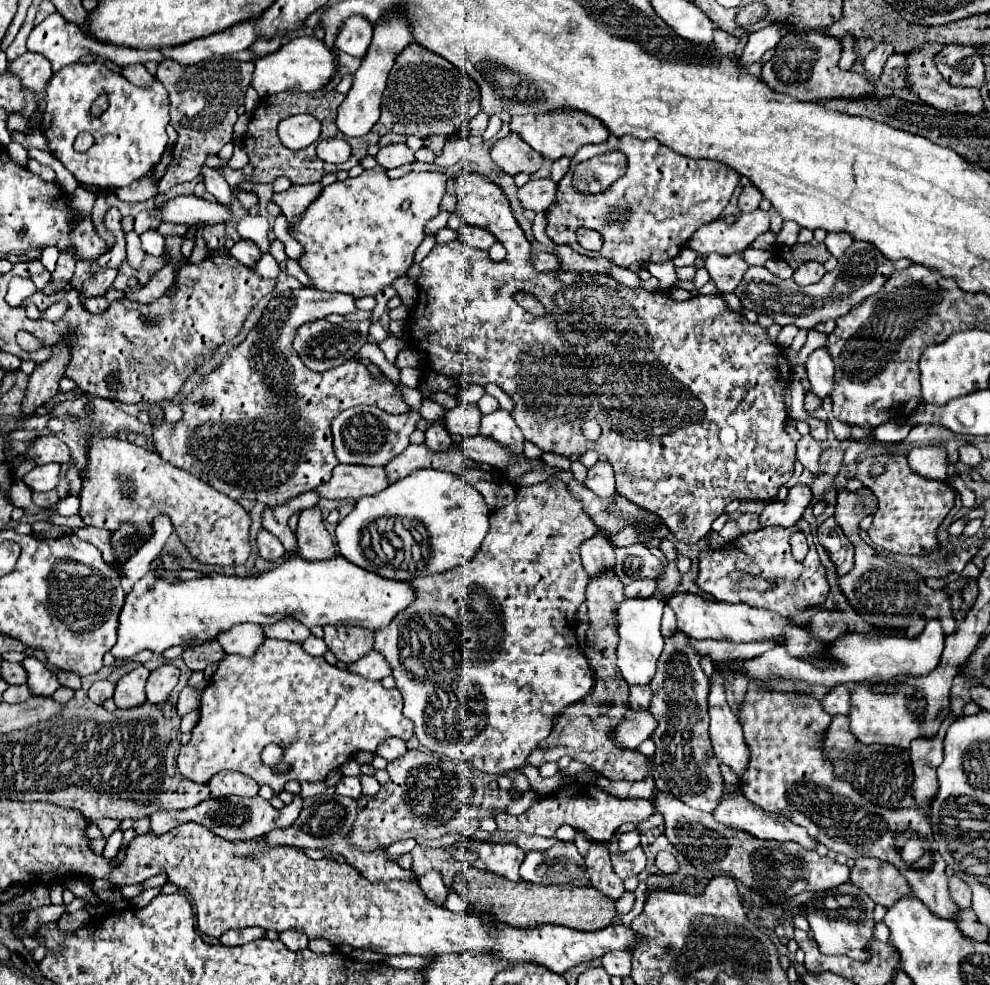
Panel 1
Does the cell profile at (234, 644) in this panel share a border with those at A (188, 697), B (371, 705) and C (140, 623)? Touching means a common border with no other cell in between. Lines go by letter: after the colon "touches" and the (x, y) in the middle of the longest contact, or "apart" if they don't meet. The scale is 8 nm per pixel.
A: apart
B: touches (244, 656)
C: touches (239, 624)

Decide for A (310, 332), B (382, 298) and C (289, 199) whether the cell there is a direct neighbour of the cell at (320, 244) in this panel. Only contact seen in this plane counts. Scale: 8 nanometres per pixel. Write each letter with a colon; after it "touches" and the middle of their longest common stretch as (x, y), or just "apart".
A: apart
B: touches (382, 288)
C: touches (306, 208)

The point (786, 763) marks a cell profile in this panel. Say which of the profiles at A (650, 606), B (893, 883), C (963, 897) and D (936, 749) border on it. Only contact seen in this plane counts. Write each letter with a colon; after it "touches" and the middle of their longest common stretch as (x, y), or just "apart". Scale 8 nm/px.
A: apart
B: touches (894, 867)
C: touches (950, 895)
D: touches (922, 810)

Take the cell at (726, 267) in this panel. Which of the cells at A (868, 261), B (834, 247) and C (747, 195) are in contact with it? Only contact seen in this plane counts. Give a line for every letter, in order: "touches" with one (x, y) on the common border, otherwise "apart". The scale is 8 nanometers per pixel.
A: touches (741, 279)
B: apart
C: apart

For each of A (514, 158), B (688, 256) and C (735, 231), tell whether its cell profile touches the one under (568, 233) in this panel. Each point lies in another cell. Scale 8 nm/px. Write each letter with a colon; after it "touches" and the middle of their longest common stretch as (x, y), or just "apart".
A: apart
B: touches (677, 253)
C: touches (700, 227)

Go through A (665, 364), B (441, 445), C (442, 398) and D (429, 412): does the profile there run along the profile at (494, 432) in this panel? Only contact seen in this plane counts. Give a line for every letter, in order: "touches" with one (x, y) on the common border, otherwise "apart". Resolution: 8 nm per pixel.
A: touches (518, 426)
B: apart
C: apart
D: apart

